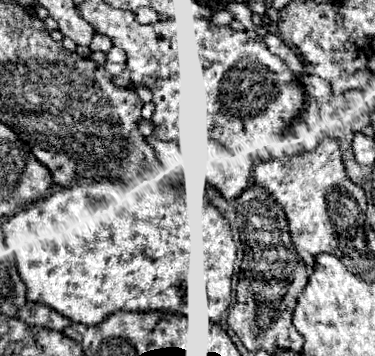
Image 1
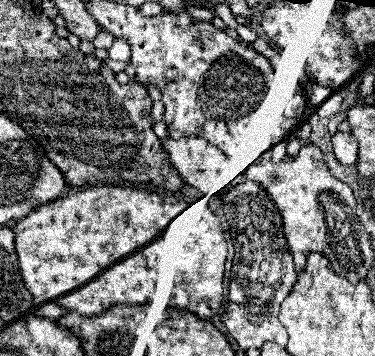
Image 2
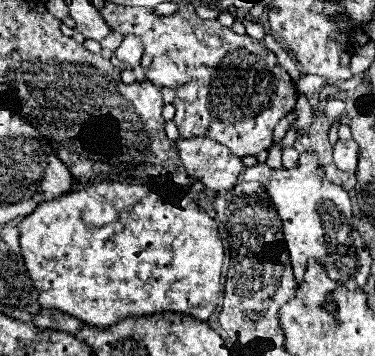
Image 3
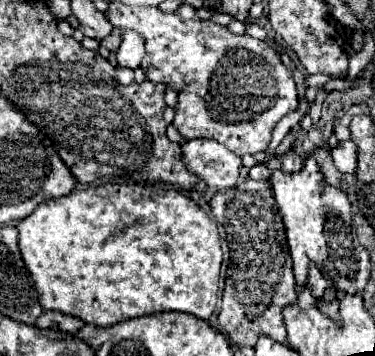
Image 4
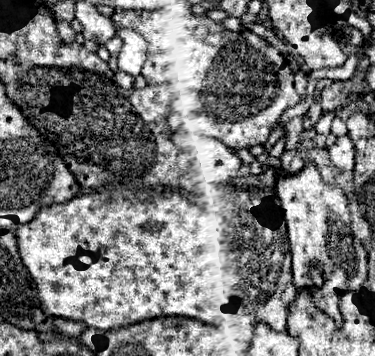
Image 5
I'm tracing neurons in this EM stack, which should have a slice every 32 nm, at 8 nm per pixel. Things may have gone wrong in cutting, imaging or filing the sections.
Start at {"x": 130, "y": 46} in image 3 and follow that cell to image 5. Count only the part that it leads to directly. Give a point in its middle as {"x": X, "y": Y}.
{"x": 133, "y": 53}

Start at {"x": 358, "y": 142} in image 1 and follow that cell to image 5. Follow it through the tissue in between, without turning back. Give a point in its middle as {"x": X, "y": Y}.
{"x": 342, "y": 154}

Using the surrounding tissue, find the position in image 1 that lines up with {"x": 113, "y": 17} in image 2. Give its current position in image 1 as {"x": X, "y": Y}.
{"x": 110, "y": 21}

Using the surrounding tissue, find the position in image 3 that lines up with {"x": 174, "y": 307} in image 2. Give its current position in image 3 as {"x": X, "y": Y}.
{"x": 174, "y": 312}

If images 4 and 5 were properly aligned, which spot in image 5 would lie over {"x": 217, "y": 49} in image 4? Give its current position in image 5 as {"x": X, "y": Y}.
{"x": 216, "y": 45}

